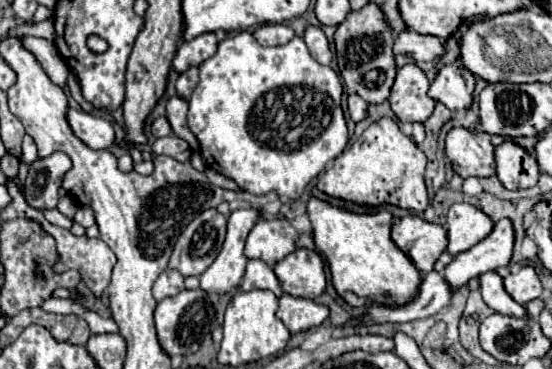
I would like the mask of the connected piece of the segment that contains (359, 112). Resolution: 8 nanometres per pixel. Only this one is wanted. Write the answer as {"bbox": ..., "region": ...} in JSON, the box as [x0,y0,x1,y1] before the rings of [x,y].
{"bbox":[347,93,367,123],"region":[[[351,93],[347,97],[347,109],[349,109],[349,115],[351,115],[351,119],[355,123],[367,117],[367,103],[359,95],[355,95],[355,93]]]}

